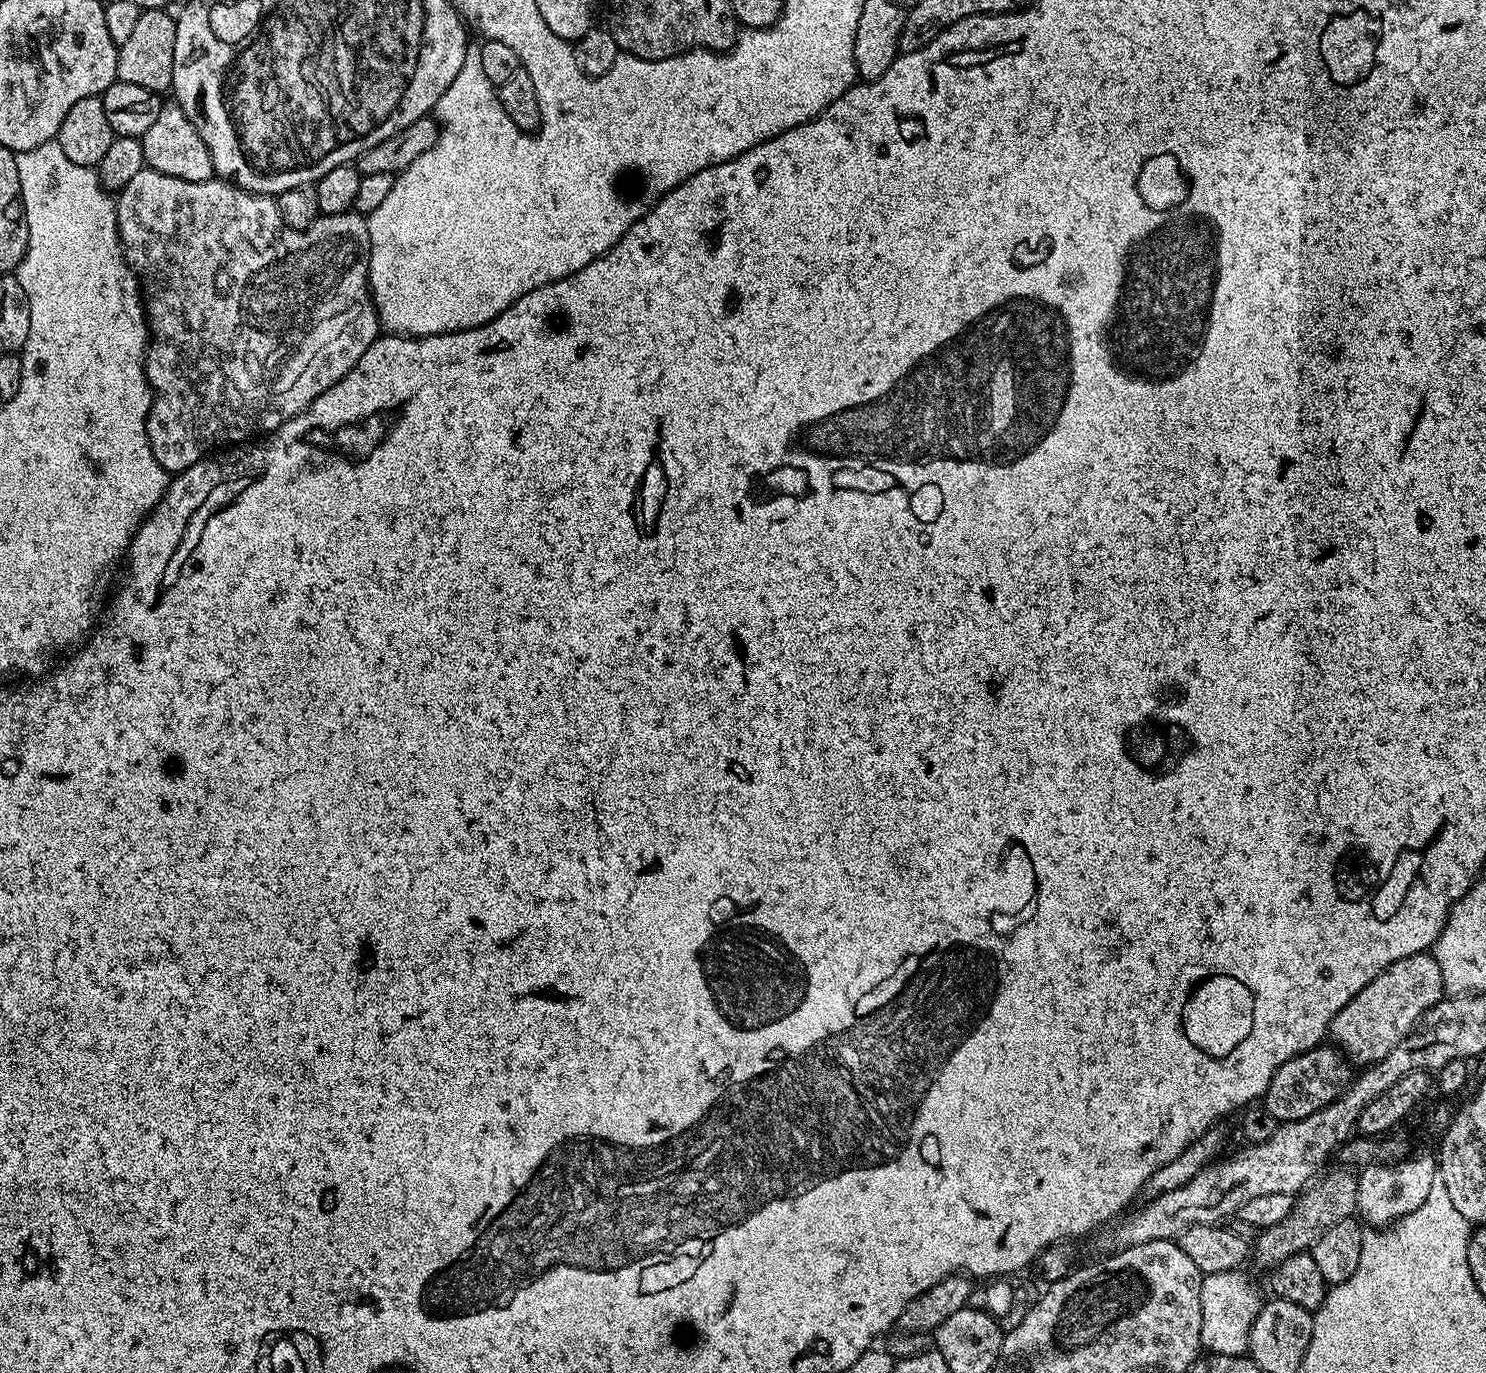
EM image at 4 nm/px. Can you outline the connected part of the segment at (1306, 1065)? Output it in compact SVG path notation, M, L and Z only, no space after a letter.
M1317 1046L1309 1052L1299 1052L1294 1058L1278 1066L1278 1070L1270 1078L1270 1086L1262 1097L1262 1105L1276 1121L1307 1118L1338 1099L1348 1087L1349 1061L1335 1047L1332 1047L1333 1049L1324 1047Z

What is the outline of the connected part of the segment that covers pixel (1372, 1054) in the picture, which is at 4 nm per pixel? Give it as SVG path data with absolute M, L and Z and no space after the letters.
M1419 952L1413 956L1407 956L1391 964L1385 972L1377 974L1369 984L1362 986L1362 990L1358 990L1358 994L1354 994L1354 998L1350 998L1350 1002L1346 1002L1346 1006L1342 1006L1342 1010L1338 1010L1338 1014L1332 1019L1330 1025L1331 1039L1337 1040L1335 1043L1339 1045L1343 1055L1353 1065L1376 1064L1379 1060L1386 1058L1399 1043L1411 1035L1417 1027L1415 1024L1421 1023L1426 1011L1443 1000L1445 996L1442 970L1438 966L1435 955Z

